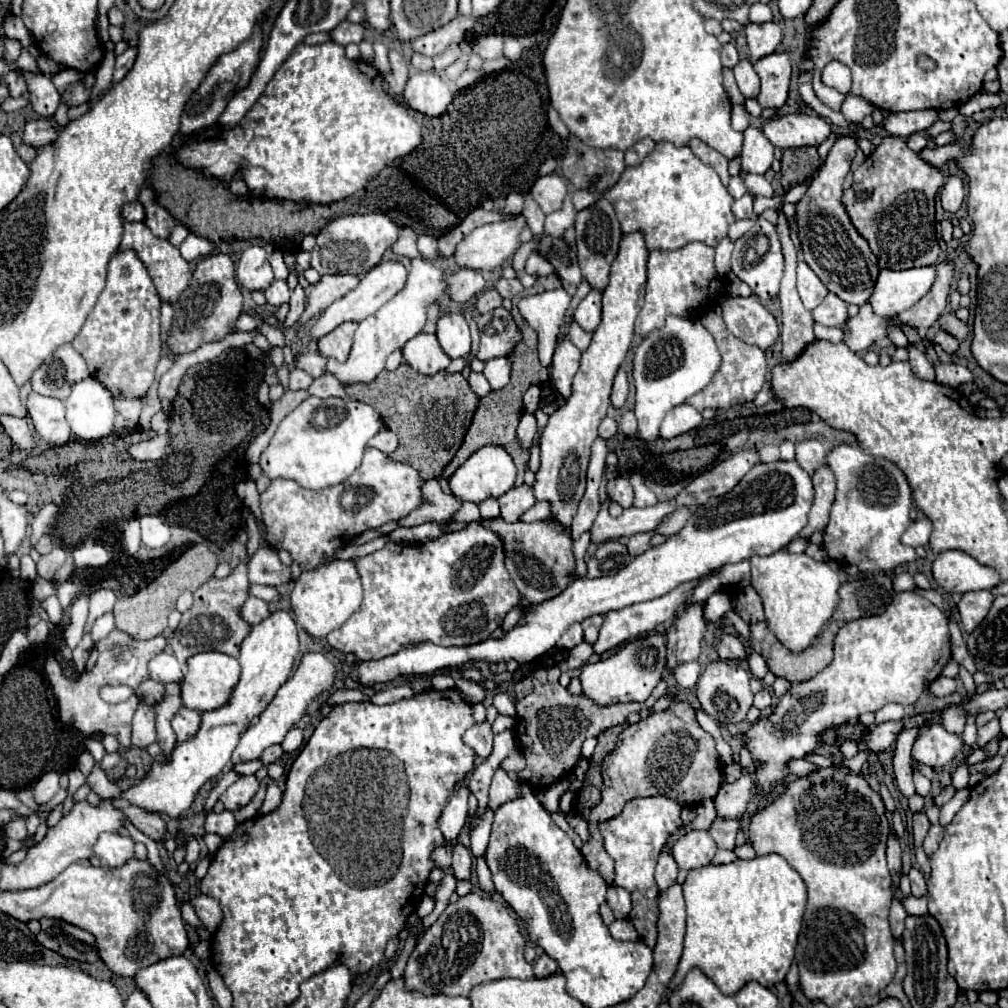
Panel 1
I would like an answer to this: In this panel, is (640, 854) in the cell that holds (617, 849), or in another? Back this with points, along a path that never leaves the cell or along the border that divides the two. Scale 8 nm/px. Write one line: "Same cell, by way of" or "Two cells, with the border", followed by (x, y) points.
Same cell, by way of (628, 849)

